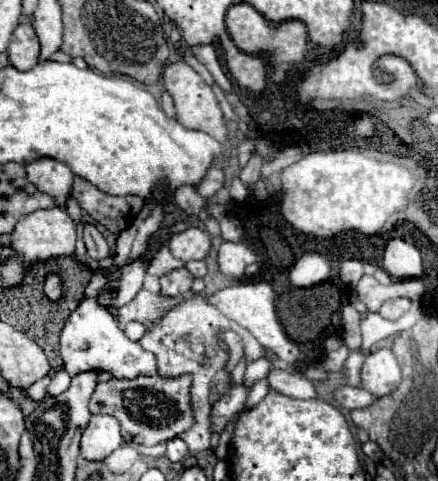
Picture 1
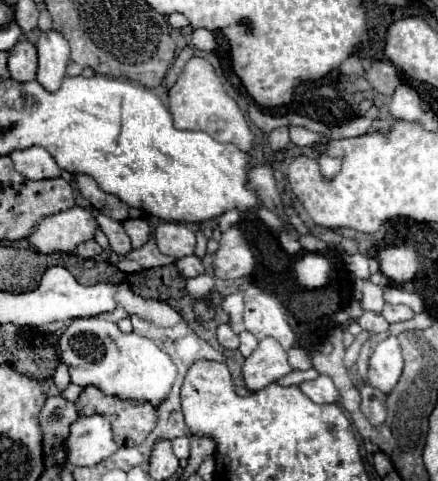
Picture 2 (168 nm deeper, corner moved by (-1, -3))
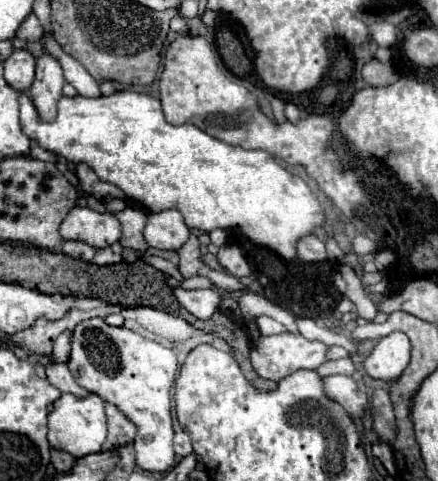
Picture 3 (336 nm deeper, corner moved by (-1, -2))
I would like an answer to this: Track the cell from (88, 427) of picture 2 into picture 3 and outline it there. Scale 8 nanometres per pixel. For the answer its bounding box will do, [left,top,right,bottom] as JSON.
[48,393,106,459]

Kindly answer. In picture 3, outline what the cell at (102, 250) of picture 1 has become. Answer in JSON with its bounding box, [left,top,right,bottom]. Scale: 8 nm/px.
[62,241,96,261]

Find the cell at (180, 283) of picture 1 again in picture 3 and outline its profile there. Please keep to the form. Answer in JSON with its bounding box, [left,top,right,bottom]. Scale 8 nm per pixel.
[178,235,210,277]

